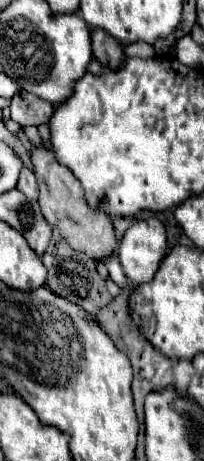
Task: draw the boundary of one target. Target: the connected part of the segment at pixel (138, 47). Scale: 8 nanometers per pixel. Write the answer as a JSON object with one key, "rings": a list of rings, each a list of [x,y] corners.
{"rings":[[[136,42],[126,46],[124,52],[128,57],[150,58],[154,56],[154,46],[145,42]]]}

